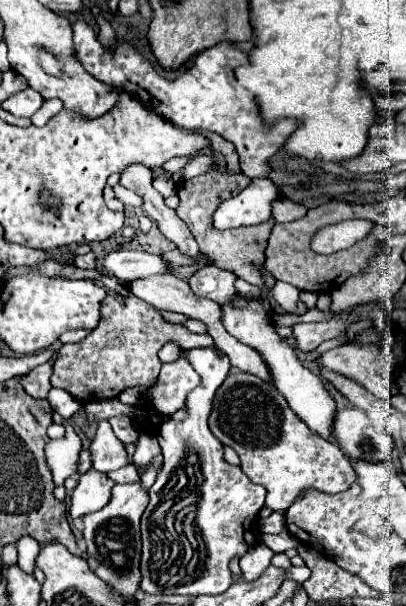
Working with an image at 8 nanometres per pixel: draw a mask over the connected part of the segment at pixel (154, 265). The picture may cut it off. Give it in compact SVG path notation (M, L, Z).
M114 250L104 256L102 270L118 280L136 280L152 274L168 274L168 266L158 254L136 250Z

